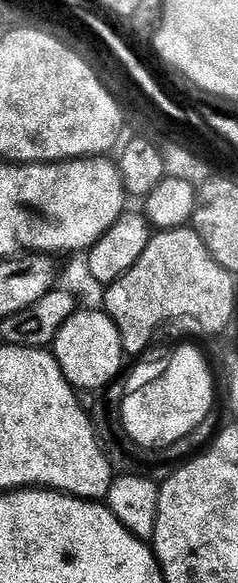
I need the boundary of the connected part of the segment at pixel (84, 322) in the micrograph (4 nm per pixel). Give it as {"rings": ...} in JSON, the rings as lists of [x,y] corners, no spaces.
{"rings":[[[78,309],[53,338],[51,354],[57,360],[63,377],[73,388],[94,393],[100,392],[100,387],[107,386],[120,373],[121,359],[126,358],[115,321],[111,321],[111,317],[101,309],[97,311]]]}

